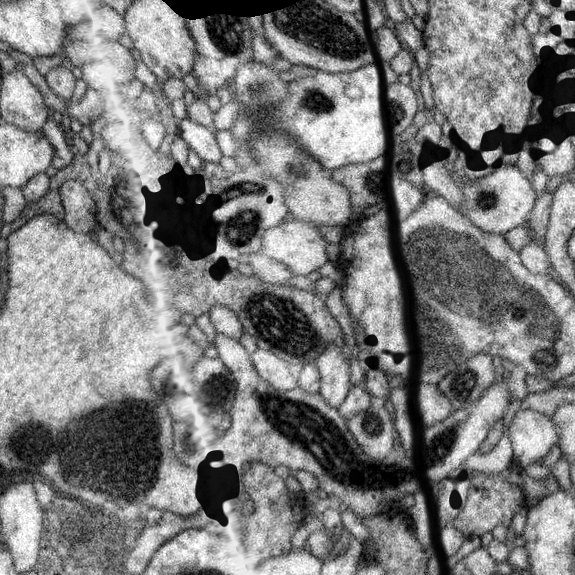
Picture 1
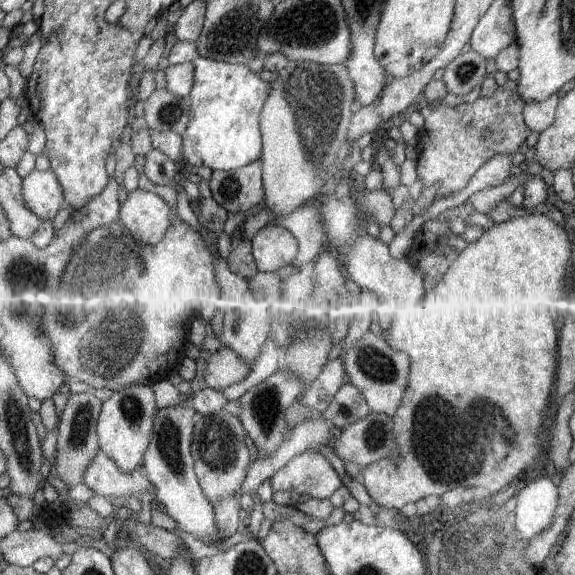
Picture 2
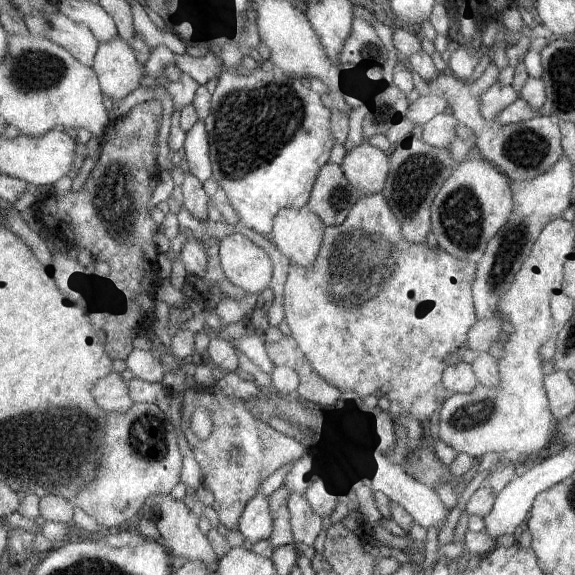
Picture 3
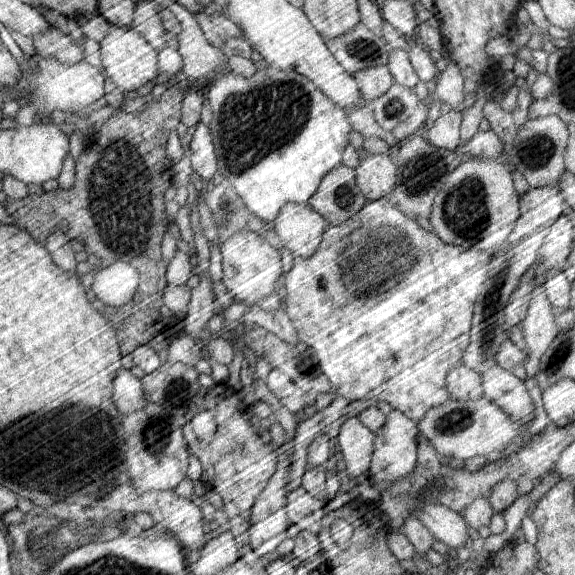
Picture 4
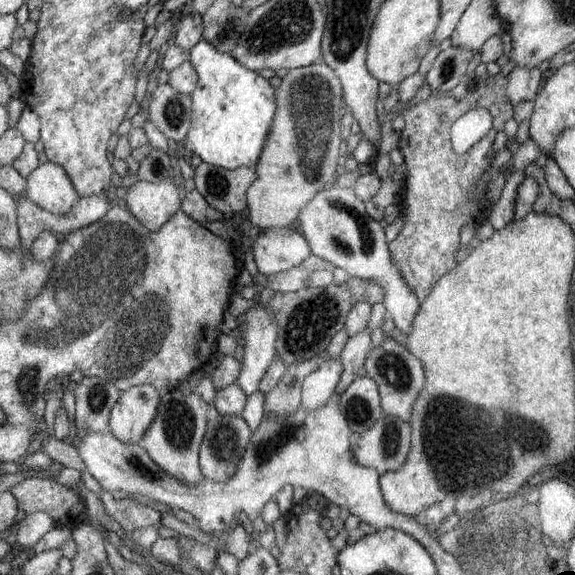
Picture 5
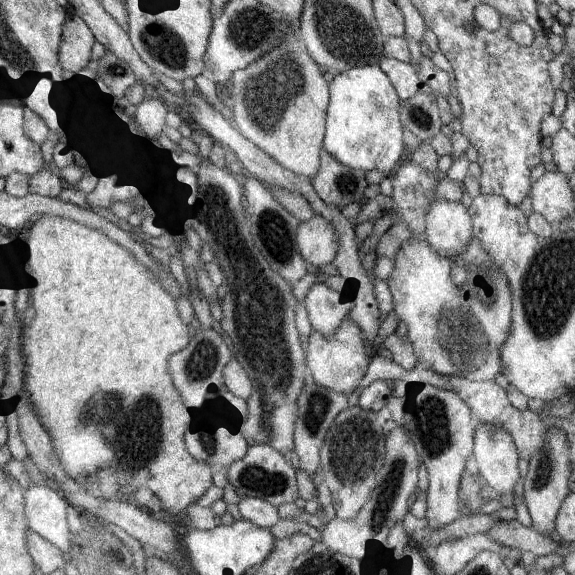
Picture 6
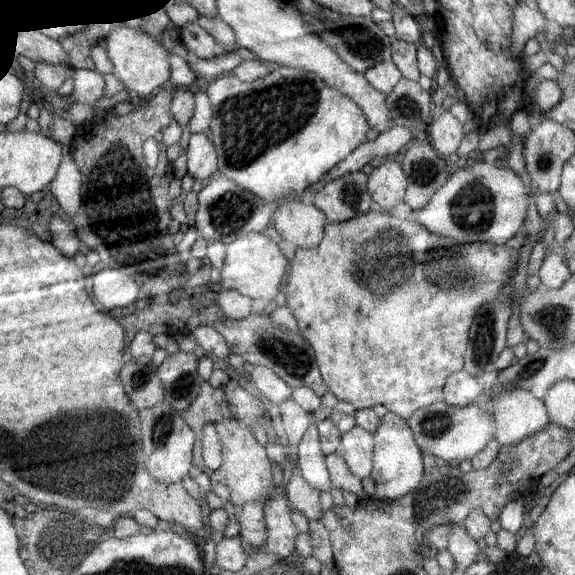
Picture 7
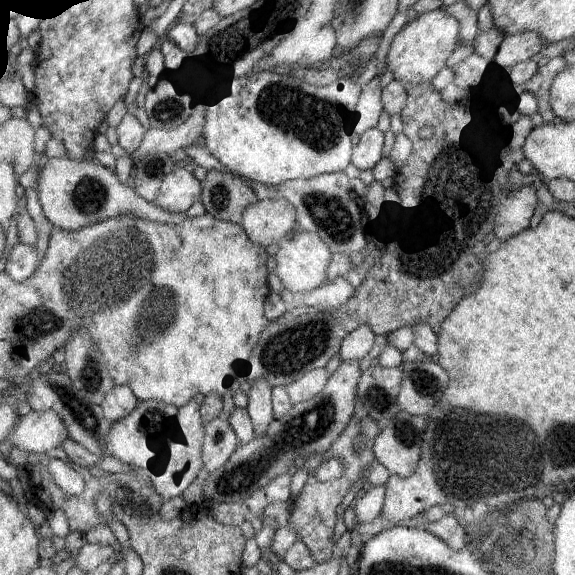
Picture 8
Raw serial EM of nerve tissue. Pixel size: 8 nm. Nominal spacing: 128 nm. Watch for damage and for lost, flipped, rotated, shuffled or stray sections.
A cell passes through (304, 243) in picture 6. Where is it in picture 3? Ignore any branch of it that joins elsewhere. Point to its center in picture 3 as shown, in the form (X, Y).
(248, 267)

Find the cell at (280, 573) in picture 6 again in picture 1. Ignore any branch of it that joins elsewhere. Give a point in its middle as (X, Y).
(273, 524)

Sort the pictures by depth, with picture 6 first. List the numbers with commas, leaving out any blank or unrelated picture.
6, 2, 5, 1, 8, 7, 4, 3

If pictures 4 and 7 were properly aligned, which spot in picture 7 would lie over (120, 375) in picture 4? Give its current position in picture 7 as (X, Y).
(124, 373)

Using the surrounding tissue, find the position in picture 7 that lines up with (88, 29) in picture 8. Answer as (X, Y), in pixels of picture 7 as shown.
(483, 30)

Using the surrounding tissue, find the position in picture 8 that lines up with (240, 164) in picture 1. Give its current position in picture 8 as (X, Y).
(336, 165)

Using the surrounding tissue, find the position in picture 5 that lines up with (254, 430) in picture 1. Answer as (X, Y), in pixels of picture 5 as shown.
(332, 444)

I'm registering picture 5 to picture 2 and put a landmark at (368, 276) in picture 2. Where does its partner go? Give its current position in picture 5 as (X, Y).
(363, 276)

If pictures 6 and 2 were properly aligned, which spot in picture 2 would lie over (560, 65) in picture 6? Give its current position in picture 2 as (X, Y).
(20, 65)

